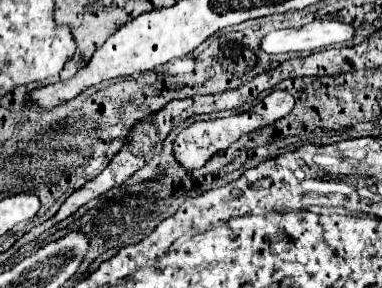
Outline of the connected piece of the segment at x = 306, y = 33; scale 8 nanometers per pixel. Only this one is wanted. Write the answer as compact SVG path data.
M312 21L300 29L280 29L268 33L260 41L262 53L288 53L288 51L322 51L336 43L352 41L356 29L342 21Z

